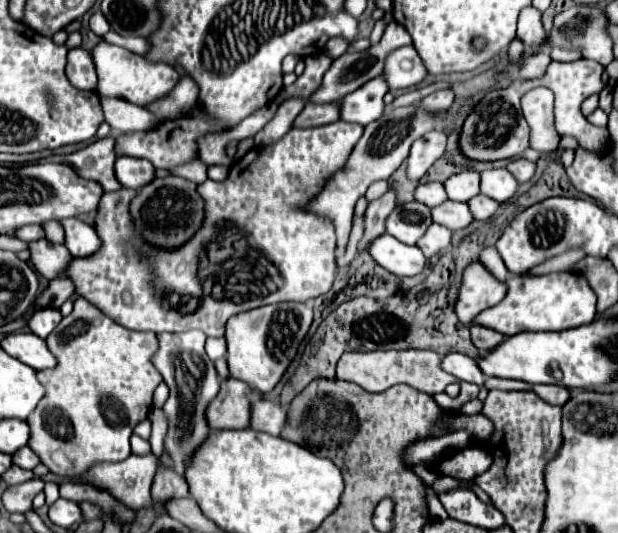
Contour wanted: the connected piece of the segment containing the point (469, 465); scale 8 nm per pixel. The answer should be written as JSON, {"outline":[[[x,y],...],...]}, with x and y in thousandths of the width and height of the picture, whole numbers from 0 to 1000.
{"outline":[[[754,839],[744,842],[735,857],[718,861],[709,876],[715,891],[728,891],[738,899],[764,899],[783,884],[790,884],[796,872],[796,854],[777,839]]]}

